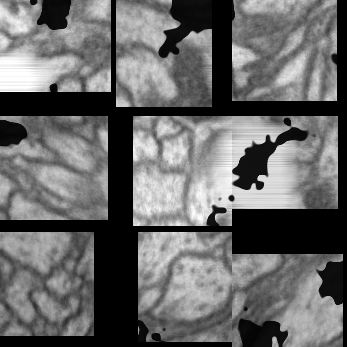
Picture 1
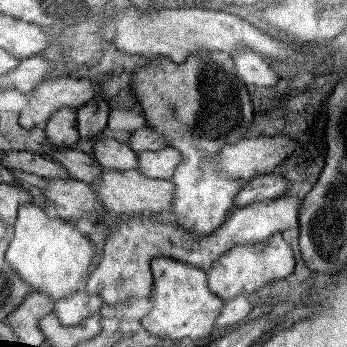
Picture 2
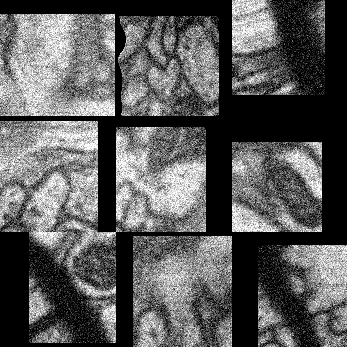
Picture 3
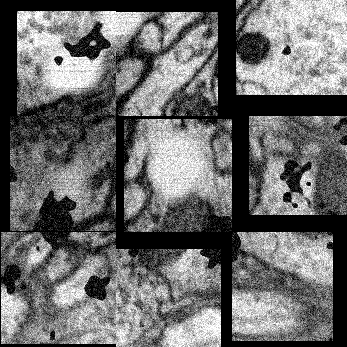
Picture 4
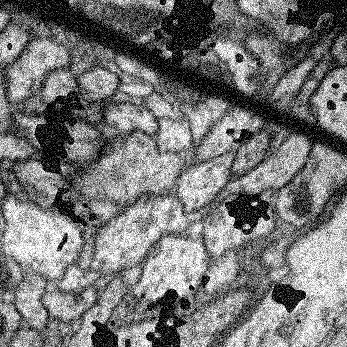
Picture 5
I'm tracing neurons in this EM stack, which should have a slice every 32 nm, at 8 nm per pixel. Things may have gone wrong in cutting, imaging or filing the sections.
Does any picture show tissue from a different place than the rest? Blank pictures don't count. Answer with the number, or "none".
4

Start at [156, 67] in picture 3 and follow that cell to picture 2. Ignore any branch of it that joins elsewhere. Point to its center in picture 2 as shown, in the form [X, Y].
[24, 322]

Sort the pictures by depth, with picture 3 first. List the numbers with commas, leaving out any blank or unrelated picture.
3, 2, 1, 5

